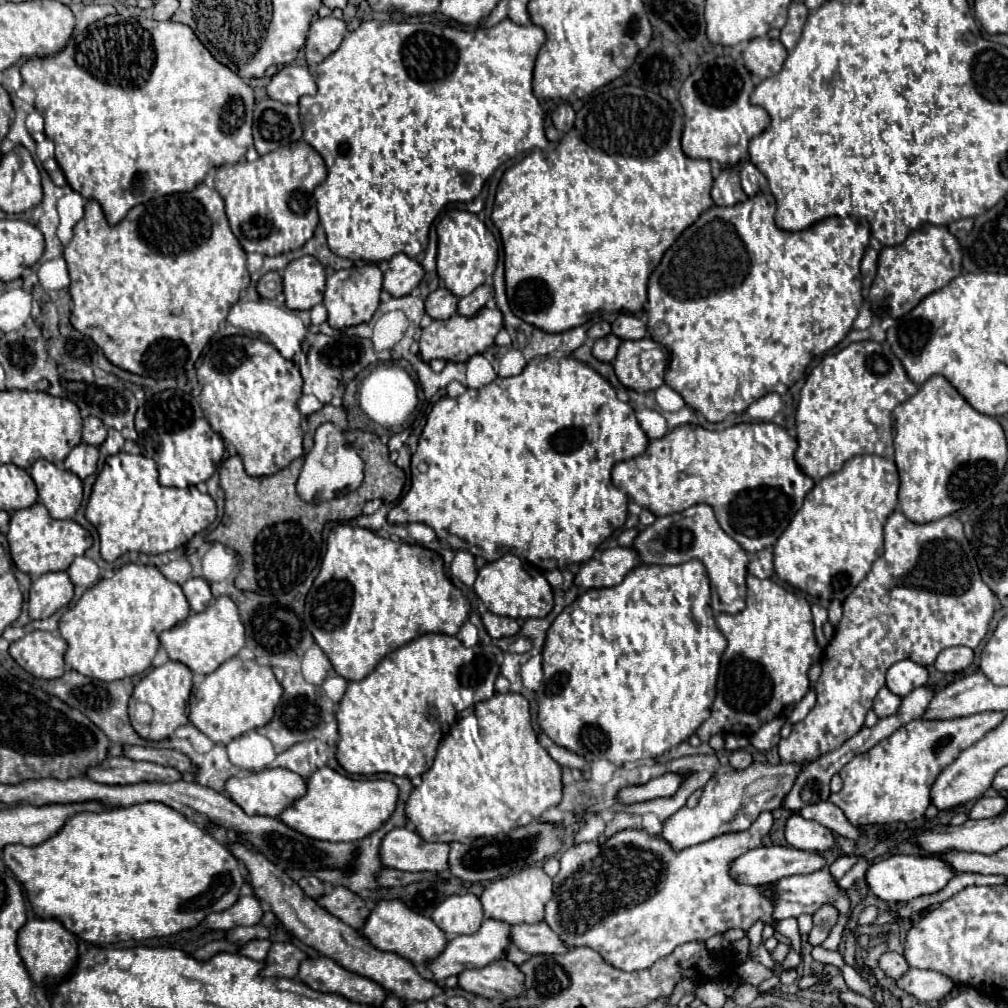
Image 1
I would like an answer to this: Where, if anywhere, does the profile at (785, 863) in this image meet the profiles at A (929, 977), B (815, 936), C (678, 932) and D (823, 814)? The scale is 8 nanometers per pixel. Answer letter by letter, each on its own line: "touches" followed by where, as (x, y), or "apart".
A: apart
B: apart
C: touches (744, 882)
D: apart

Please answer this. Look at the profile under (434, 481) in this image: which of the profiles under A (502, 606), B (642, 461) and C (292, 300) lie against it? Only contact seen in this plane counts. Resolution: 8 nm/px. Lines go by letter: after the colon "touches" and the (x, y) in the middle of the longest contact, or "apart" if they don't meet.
A: touches (519, 558)
B: touches (621, 461)
C: apart

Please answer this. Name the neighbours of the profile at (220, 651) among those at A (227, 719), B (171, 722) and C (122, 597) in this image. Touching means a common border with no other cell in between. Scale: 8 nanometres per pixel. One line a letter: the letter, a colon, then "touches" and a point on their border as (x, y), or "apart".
A: touches (225, 661)
B: touches (183, 663)
C: touches (172, 627)

